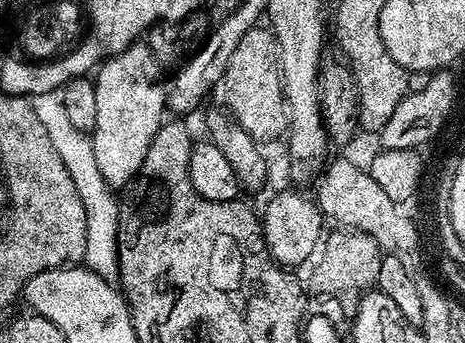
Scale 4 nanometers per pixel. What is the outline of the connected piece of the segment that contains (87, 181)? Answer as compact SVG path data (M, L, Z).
M59 89L37 93L31 98L34 107L34 115L38 115L47 138L54 145L54 151L58 151L58 159L66 165L66 171L70 171L70 179L74 179L74 191L78 191L78 199L82 199L82 207L86 211L86 251L83 264L90 271L94 271L102 279L113 283L119 282L120 264L118 263L118 251L120 244L117 241L120 230L121 206L116 206L116 197L113 186L102 179L102 171L98 171L98 163L94 159L94 147L92 138L87 133L78 131L66 112L66 103L62 103L62 92Z

